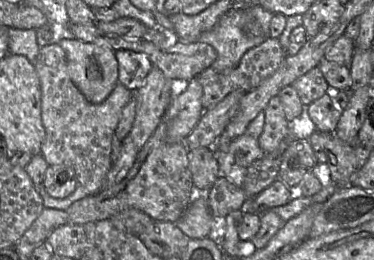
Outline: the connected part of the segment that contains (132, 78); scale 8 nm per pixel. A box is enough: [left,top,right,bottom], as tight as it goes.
[115,49,152,94]

